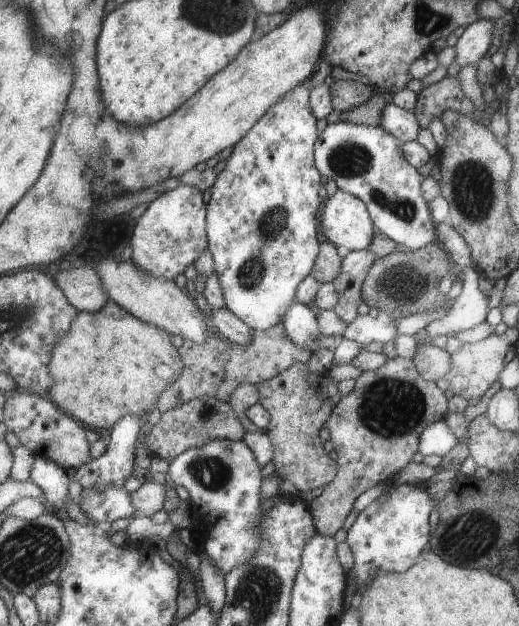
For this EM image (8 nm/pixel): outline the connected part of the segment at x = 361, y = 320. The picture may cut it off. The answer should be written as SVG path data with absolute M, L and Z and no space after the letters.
M381 311L376 317L370 315L358 315L354 321L347 324L342 335L343 338L358 341L364 345L376 341L385 344L388 340L393 340L398 336L396 332L396 314L388 315Z

